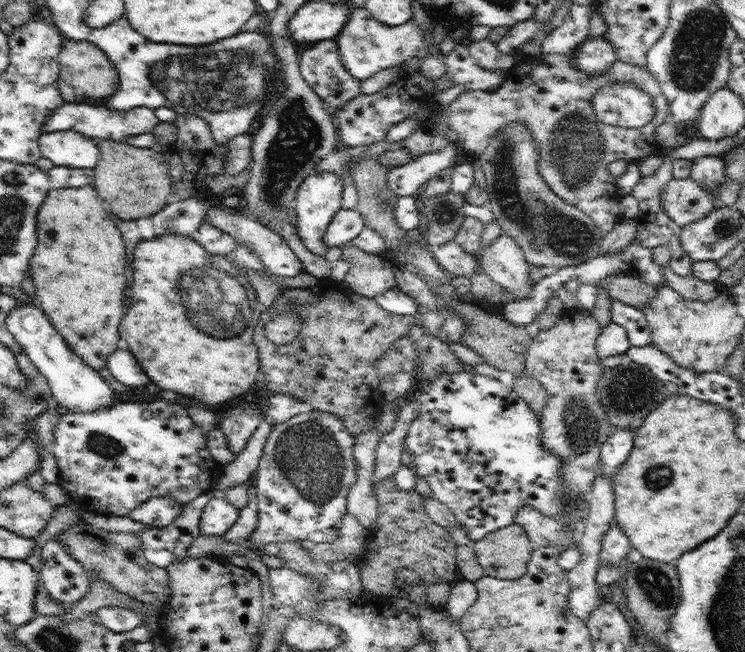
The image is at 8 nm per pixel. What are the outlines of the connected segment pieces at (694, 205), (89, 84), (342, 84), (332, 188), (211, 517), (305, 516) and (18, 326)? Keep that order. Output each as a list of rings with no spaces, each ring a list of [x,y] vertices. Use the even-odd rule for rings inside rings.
[[[689,179],[668,181],[661,194],[661,203],[668,216],[681,228],[704,218],[715,208],[713,192]]]
[[[66,39],[58,55],[59,78],[78,90],[80,97],[112,97],[119,85],[119,74],[113,62],[95,44],[88,41]]]
[[[336,39],[319,40],[300,48],[299,67],[304,80],[329,107],[342,109],[352,98],[363,94],[361,80],[343,67]]]
[[[318,171],[309,175],[300,183],[295,198],[295,211],[298,223],[296,234],[307,251],[325,258],[328,247],[324,244],[324,234],[333,215],[341,209],[341,198],[345,190],[345,183],[340,176],[330,172]]]
[[[215,494],[204,507],[200,517],[201,534],[224,535],[238,520],[239,508],[236,508],[223,495]]]
[[[303,409],[300,414],[277,424],[266,439],[256,470],[259,521],[247,536],[247,546],[264,546],[270,542],[302,541],[307,543],[334,542],[347,513],[347,496],[356,480],[357,464],[353,455],[354,437],[344,421],[331,412]]]
[[[19,302],[19,306],[10,314],[7,314],[6,324],[8,330],[14,335],[15,341],[21,346],[36,366],[53,394],[53,403],[60,406],[57,410],[61,415],[67,412],[92,412],[101,410],[105,406],[116,404],[120,398],[114,389],[100,376],[100,372],[88,366],[66,344],[63,336],[52,326],[46,313],[36,303],[25,305]]]

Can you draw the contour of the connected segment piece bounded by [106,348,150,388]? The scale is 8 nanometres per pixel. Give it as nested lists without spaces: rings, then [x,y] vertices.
[[[116,349],[109,357],[107,366],[110,374],[130,388],[140,388],[150,383],[148,376],[144,374],[144,370],[140,368],[140,364],[134,360],[134,356],[130,351]]]

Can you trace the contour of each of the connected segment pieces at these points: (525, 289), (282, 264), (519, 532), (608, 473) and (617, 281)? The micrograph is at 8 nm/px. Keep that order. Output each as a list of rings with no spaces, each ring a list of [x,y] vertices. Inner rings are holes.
[[[509,235],[496,238],[478,256],[479,270],[510,292],[516,301],[529,297],[534,284],[529,275],[532,265]]]
[[[215,203],[208,207],[205,218],[202,221],[208,221],[211,224],[210,226],[216,226],[218,230],[230,234],[234,238],[236,245],[240,244],[240,246],[246,246],[256,251],[261,256],[265,270],[268,269],[270,274],[294,277],[303,272],[303,262],[296,256],[293,248],[284,242],[284,238],[280,234],[272,232],[268,227],[254,220],[254,218],[246,217],[240,213],[231,214],[220,208],[218,203]]]
[[[518,523],[490,532],[472,545],[485,575],[501,580],[524,577],[534,549]]]
[[[616,429],[604,441],[601,448],[598,475],[612,480],[621,464],[628,458],[634,446],[635,430]]]
[[[608,275],[597,283],[598,288],[606,289],[613,300],[620,300],[639,309],[644,308],[653,298],[657,298],[659,290],[665,285],[646,284],[639,278],[626,275]]]

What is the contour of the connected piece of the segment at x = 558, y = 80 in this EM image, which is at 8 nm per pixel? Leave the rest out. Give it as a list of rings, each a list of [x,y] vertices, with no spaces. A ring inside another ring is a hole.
[[[575,51],[569,54],[542,52],[541,55],[544,55],[542,64],[528,72],[530,80],[540,84],[520,84],[518,88],[499,86],[492,93],[484,90],[464,91],[445,108],[449,128],[462,141],[464,152],[479,158],[500,129],[504,129],[508,123],[524,123],[532,133],[532,139],[538,143],[538,171],[544,183],[564,202],[587,214],[602,232],[610,233],[624,216],[620,212],[621,199],[615,187],[615,177],[608,172],[608,165],[620,160],[640,162],[648,156],[663,153],[654,136],[656,127],[669,120],[668,98],[664,97],[659,82],[647,68],[620,61],[604,74],[594,76],[577,68]],[[613,81],[633,83],[640,91],[650,94],[656,106],[653,121],[641,129],[599,122],[592,106],[592,97]]]

